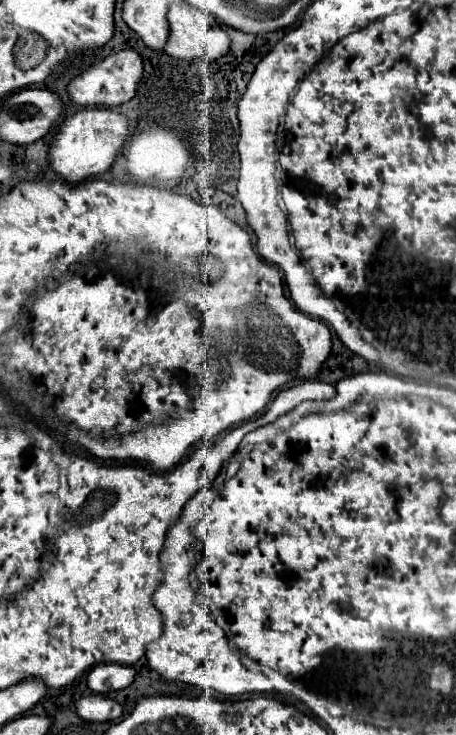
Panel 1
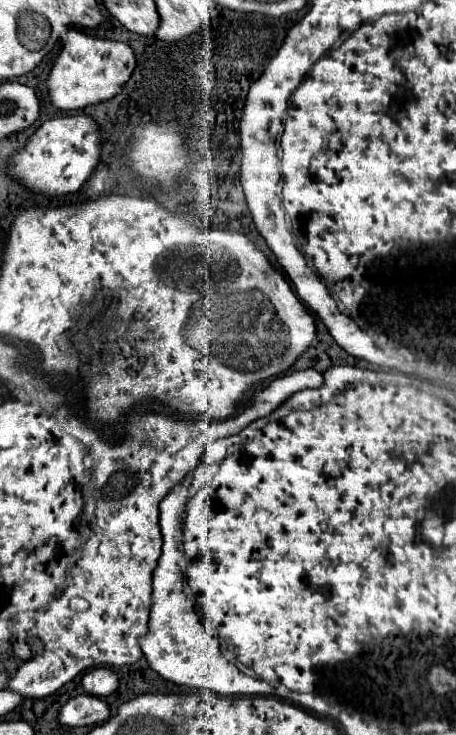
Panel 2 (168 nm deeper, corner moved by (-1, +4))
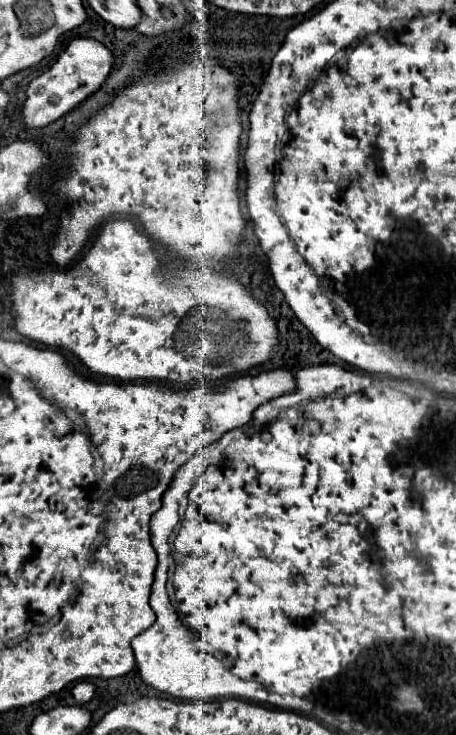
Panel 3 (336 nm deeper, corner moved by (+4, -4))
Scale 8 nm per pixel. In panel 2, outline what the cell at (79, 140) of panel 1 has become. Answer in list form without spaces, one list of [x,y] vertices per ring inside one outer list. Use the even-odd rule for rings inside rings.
[[[86,114],[46,120],[10,162],[10,176],[24,182],[28,188],[58,196],[76,192],[94,172],[102,154],[100,126]]]

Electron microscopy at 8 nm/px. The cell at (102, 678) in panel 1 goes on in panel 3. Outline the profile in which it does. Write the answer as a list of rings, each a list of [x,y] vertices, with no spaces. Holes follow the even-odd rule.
[[[77,682],[77,684],[73,686],[71,694],[73,694],[75,702],[77,702],[79,706],[83,706],[83,704],[87,704],[87,702],[93,698],[93,694],[95,694],[95,686],[93,686],[91,682]]]

